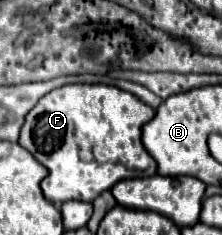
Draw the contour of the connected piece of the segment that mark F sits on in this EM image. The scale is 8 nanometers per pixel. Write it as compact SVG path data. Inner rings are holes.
M70 84L70 86L56 88L40 98L40 102L30 110L22 126L18 144L30 150L30 154L34 154L34 158L48 168L50 174L42 180L40 186L44 196L52 204L66 202L66 200L92 202L102 192L110 190L114 182L120 182L122 178L136 178L136 176L122 176L122 174L156 174L158 166L140 140L142 126L152 118L154 118L154 110L130 92L106 84Z

